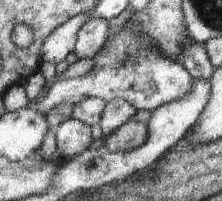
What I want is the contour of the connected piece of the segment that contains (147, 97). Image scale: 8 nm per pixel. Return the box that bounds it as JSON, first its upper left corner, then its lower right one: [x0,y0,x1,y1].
[26,21,191,114]

